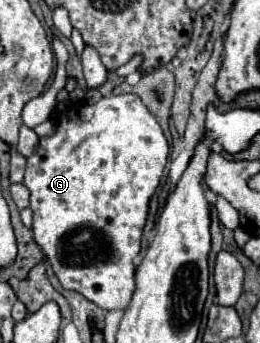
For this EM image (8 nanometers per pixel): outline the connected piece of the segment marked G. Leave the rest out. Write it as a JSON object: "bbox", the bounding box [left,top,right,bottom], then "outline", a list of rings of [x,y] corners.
{"bbox":[25,93,169,309],"outline":[[[129,93],[129,95],[109,95],[103,97],[97,103],[73,103],[69,107],[67,113],[63,113],[57,121],[57,129],[53,135],[47,137],[39,137],[39,147],[37,151],[27,159],[27,171],[25,171],[25,187],[31,191],[31,211],[33,211],[33,239],[35,243],[43,249],[49,265],[53,267],[57,279],[61,281],[61,285],[65,289],[77,291],[81,293],[85,299],[89,299],[91,303],[99,305],[101,309],[125,309],[127,303],[131,301],[133,289],[135,289],[135,265],[133,259],[137,257],[137,253],[141,251],[141,237],[143,237],[143,227],[147,223],[147,213],[149,213],[149,201],[153,197],[153,193],[159,187],[163,169],[167,165],[167,157],[169,157],[169,143],[163,135],[161,125],[157,123],[157,119],[153,117],[153,113],[143,105],[143,101]]]}

